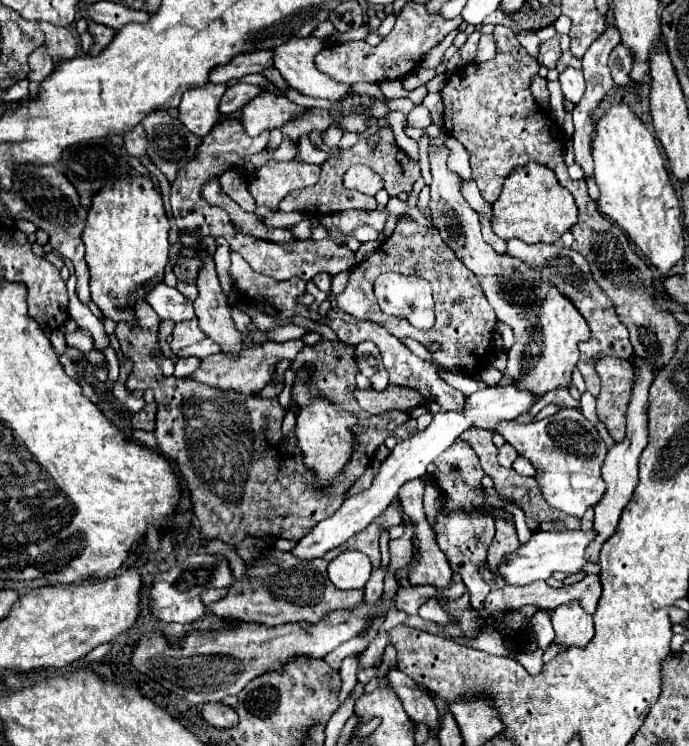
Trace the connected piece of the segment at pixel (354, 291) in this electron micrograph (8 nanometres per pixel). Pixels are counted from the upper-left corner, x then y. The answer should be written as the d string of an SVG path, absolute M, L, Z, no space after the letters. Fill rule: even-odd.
M404 213L398 219L398 225L394 229L392 237L386 239L382 243L382 247L364 261L364 267L354 267L350 271L348 287L336 297L336 303L342 311L346 311L358 319L368 319L368 321L382 325L398 339L412 337L418 343L422 343L424 347L428 347L430 343L438 343L440 351L430 353L432 361L436 365L448 369L450 373L464 373L464 375L474 373L476 375L480 369L484 369L488 365L488 359L492 355L490 343L492 343L492 333L494 333L494 325L496 325L496 315L494 315L494 309L490 307L490 303L486 301L486 295L484 295L476 275L470 269L466 269L462 259L456 257L456 253L440 237L438 229L434 229L434 227L428 229L428 227L420 225L408 213ZM386 271L396 271L402 275L416 275L416 277L428 279L432 283L434 301L436 301L436 307L434 307L436 323L432 329L428 329L428 331L416 329L408 323L408 319L392 317L392 315L386 315L380 311L376 297L374 297L372 283L380 273L386 273Z

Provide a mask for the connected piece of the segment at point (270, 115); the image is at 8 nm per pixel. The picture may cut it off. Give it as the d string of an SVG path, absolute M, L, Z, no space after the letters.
M266 91L242 109L240 121L246 135L258 137L262 131L282 129L288 121L294 121L294 117L302 117L308 111L308 107L290 101L286 95Z

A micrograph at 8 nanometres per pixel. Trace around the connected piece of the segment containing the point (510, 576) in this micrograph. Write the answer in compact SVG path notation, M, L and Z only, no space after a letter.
M536 531L532 533L532 539L522 545L516 553L508 555L508 559L500 565L500 573L504 575L508 585L528 585L536 579L548 579L550 573L562 571L562 573L578 573L580 567L584 567L584 549L590 545L596 537L596 531Z

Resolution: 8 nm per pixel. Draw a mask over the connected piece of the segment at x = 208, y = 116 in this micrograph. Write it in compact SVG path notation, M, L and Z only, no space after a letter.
M204 85L196 89L188 89L178 107L178 119L198 137L204 137L220 119L218 103L226 93L226 85Z

